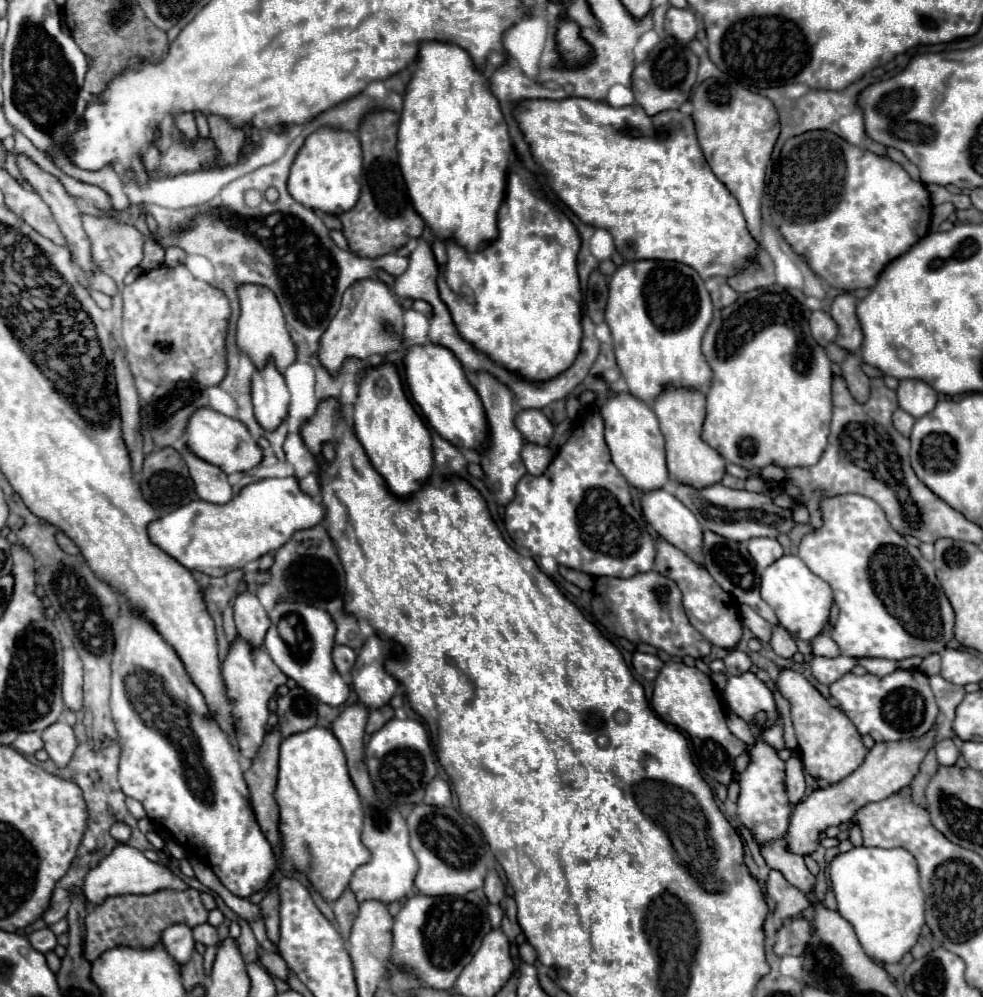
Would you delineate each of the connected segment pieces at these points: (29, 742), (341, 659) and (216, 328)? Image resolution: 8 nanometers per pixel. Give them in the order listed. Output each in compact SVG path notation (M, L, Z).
M22 732L22 736L18 736L12 746L22 754L36 754L44 748L44 742L40 738L40 732Z
M334 646L332 650L332 660L334 660L334 666L336 670L346 676L350 672L350 668L354 666L354 660L356 660L356 654L352 648L348 646Z
M160 266L156 270L144 272L130 286L124 288L124 320L122 320L122 340L132 360L136 360L136 372L154 382L186 382L196 380L202 386L218 386L226 376L226 348L224 336L228 328L230 306L226 296L192 276L186 266L168 268Z

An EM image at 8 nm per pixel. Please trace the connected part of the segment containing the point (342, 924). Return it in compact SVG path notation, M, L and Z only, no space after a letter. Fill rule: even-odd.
M346 890L334 902L334 914L336 914L336 922L338 922L338 930L340 930L342 938L348 940L350 928L352 928L352 922L354 922L354 916L358 914L358 902L354 900L354 894L350 890Z

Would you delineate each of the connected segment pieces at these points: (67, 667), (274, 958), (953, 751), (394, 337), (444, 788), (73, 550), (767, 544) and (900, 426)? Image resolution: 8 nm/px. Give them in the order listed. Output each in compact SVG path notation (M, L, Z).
M74 648L64 650L64 704L68 710L82 710L82 660Z
M260 948L260 960L262 960L262 964L266 966L266 970L274 976L274 978L278 978L278 980L288 980L288 964L282 960L282 956L280 954L276 954L276 952L266 952L266 950L262 950Z
M942 740L936 744L936 756L942 766L954 766L958 760L958 748L954 746L952 740Z
M376 278L358 280L344 292L340 310L336 312L334 320L322 336L318 358L330 374L338 374L342 362L350 356L366 360L372 354L386 356L388 352L398 350L402 344L402 328L402 306L390 292L390 286Z
M434 778L426 786L424 804L430 804L430 806L450 806L450 802L452 802L452 794L450 794L448 782L444 782L442 778Z
M58 532L58 536L56 536L56 540L58 540L58 546L66 552L66 554L78 554L80 550L78 550L78 546L64 534L64 532Z
M754 538L754 540L748 540L748 552L750 552L752 560L760 568L770 566L774 560L778 560L784 554L784 550L782 550L782 546L780 546L780 542L776 538Z
M896 410L894 412L894 416L892 416L892 422L894 422L894 428L902 434L902 436L910 436L910 432L912 432L912 426L914 426L914 418L908 414L908 412L904 412L904 410Z

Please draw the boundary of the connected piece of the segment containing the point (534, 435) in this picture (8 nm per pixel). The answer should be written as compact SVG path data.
M522 410L516 416L516 428L522 432L526 442L546 446L552 440L554 426L540 410Z

